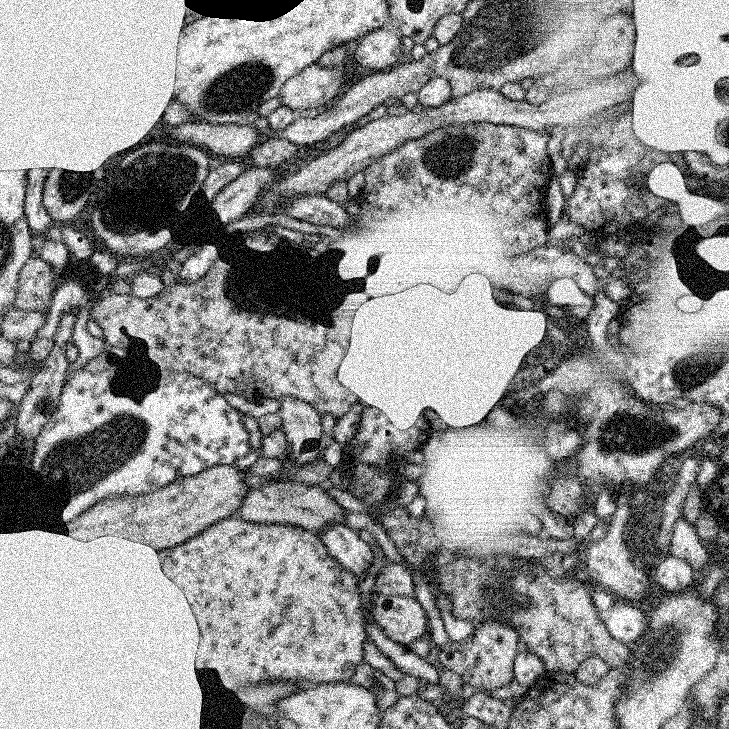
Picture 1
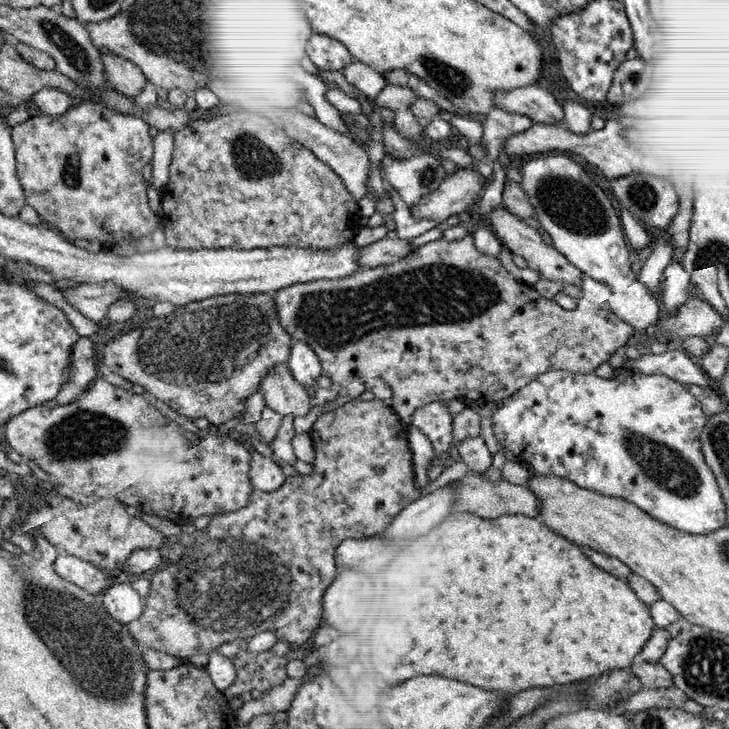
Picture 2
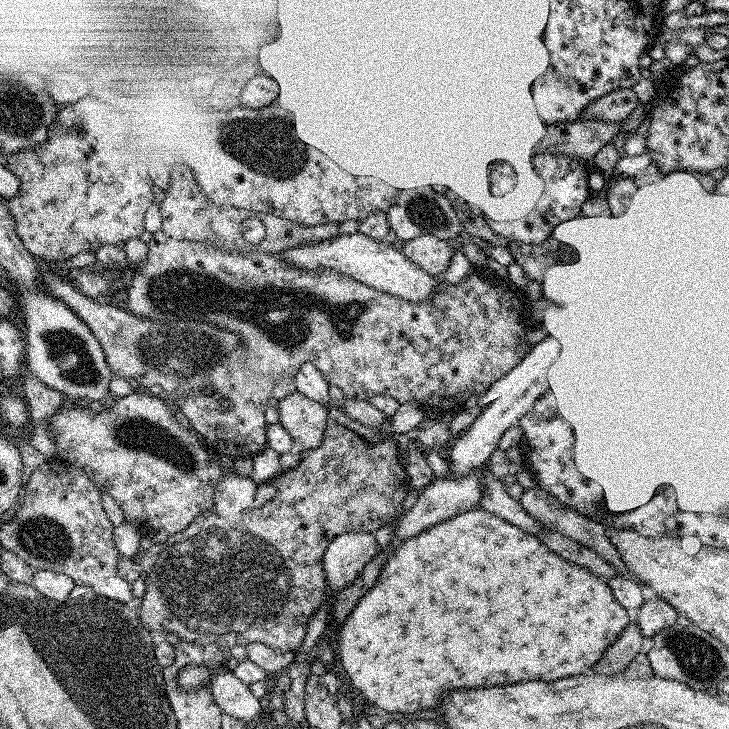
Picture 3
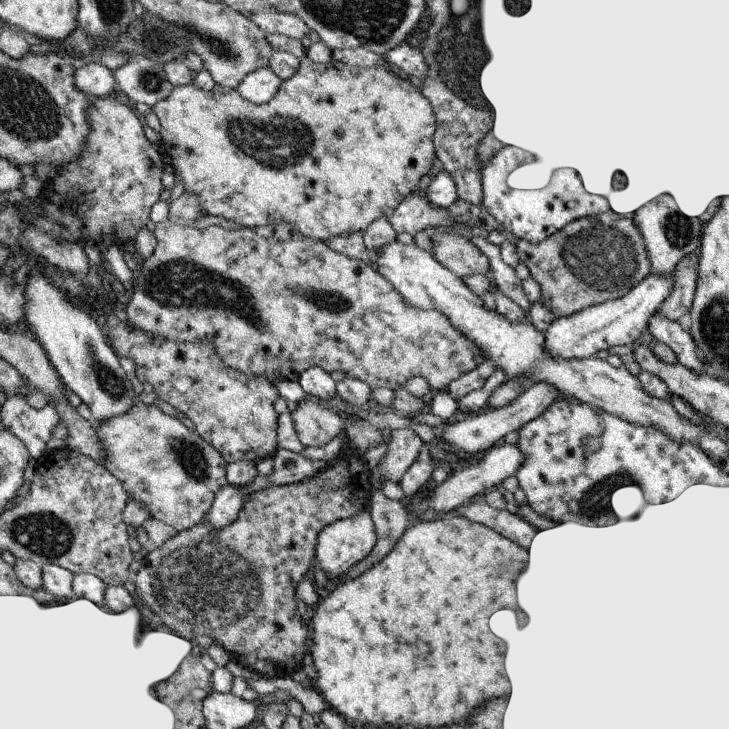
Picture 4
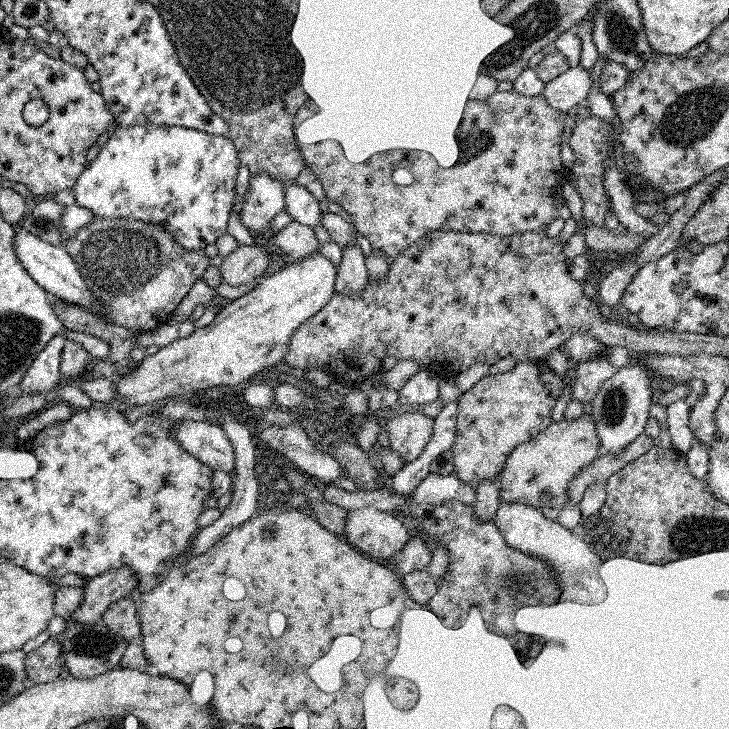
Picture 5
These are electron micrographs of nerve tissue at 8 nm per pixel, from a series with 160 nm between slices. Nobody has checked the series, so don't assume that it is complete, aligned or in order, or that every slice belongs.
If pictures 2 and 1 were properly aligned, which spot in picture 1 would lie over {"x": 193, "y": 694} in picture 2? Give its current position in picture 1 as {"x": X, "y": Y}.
{"x": 549, "y": 700}

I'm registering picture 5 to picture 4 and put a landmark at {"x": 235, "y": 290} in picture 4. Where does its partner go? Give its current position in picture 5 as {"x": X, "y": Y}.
{"x": 493, "y": 290}

